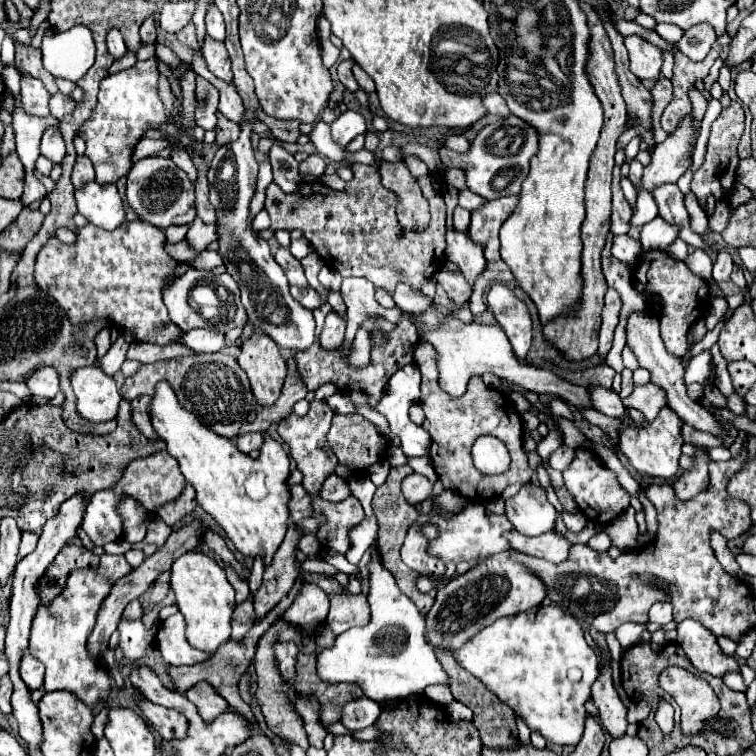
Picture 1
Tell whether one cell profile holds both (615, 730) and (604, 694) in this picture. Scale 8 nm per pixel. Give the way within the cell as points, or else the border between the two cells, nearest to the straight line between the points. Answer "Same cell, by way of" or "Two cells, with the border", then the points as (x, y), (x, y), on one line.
Same cell, by way of (614, 714)

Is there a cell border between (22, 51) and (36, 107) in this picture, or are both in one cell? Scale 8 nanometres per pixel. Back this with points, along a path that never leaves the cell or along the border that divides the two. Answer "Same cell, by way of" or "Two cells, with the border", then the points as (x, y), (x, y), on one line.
Two cells, with the border (22, 75), (31, 75), (35, 78), (38, 78), (39, 80), (42, 80), (42, 83), (45, 85), (45, 88), (47, 88), (50, 95)

